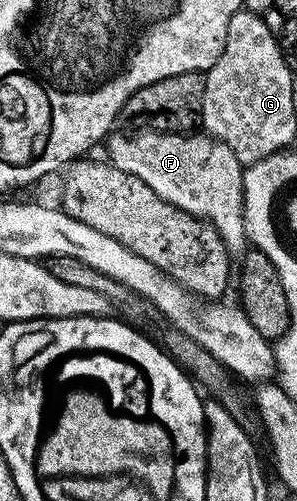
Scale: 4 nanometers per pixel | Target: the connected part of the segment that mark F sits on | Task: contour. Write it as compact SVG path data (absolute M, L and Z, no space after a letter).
M115 131L106 138L110 164L122 173L141 179L141 183L152 189L165 204L177 207L188 218L213 226L223 238L228 254L239 255L248 248L243 218L245 166L225 143L199 131L188 134L154 131L123 133Z

